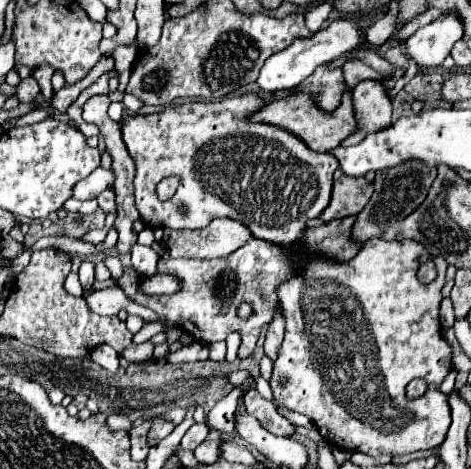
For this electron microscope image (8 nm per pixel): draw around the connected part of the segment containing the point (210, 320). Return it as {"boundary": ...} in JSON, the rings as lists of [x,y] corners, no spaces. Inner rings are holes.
{"boundary":[[[344,217],[338,221],[330,221],[328,225],[304,229],[298,245],[294,245],[290,249],[282,249],[280,245],[274,245],[270,241],[250,239],[244,247],[240,247],[238,251],[230,253],[228,257],[220,257],[220,259],[202,261],[202,259],[162,257],[158,261],[158,271],[174,273],[184,281],[182,289],[170,297],[168,295],[166,297],[146,297],[146,295],[138,293],[138,285],[140,285],[138,273],[124,273],[122,279],[118,281],[118,285],[124,289],[128,299],[156,311],[162,319],[166,319],[174,325],[192,323],[194,327],[182,327],[182,329],[188,331],[196,341],[202,341],[202,343],[224,341],[232,331],[242,333],[242,345],[240,345],[238,357],[244,359],[244,357],[252,355],[262,327],[274,319],[276,311],[280,311],[278,285],[286,283],[292,275],[298,275],[312,257],[320,255],[324,259],[342,263],[342,261],[350,261],[358,253],[360,245],[350,239],[350,227],[352,227],[354,219],[356,217]],[[242,299],[252,303],[252,307],[254,307],[252,317],[248,317],[244,321],[236,317],[236,307]]]}

